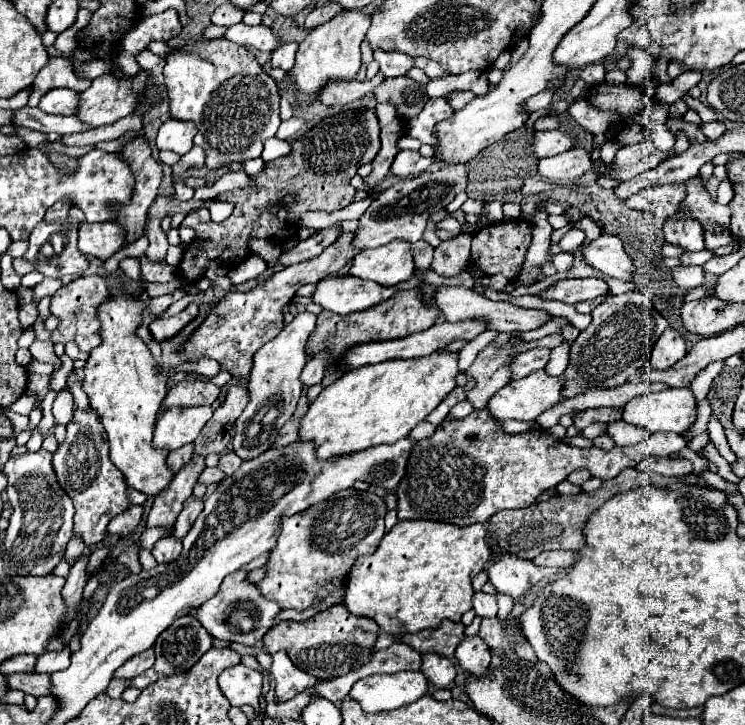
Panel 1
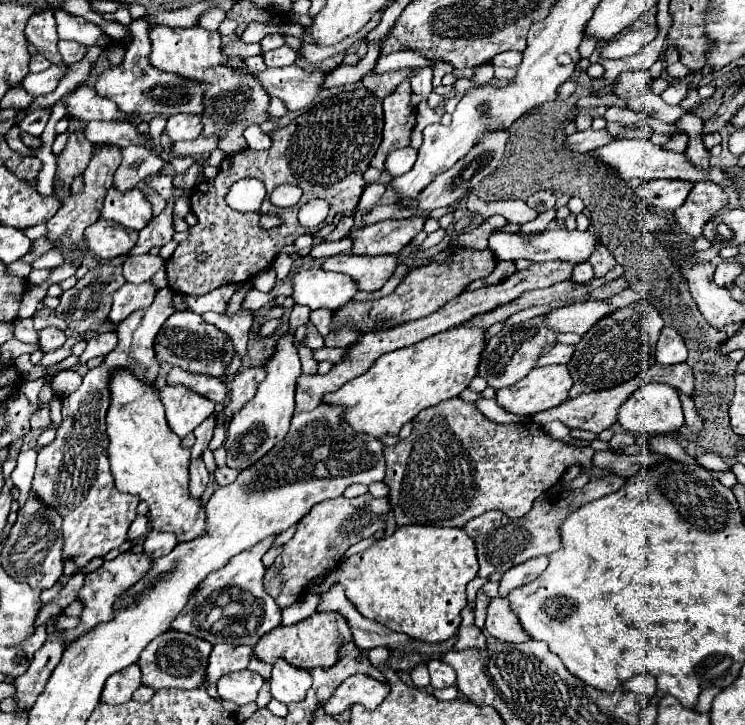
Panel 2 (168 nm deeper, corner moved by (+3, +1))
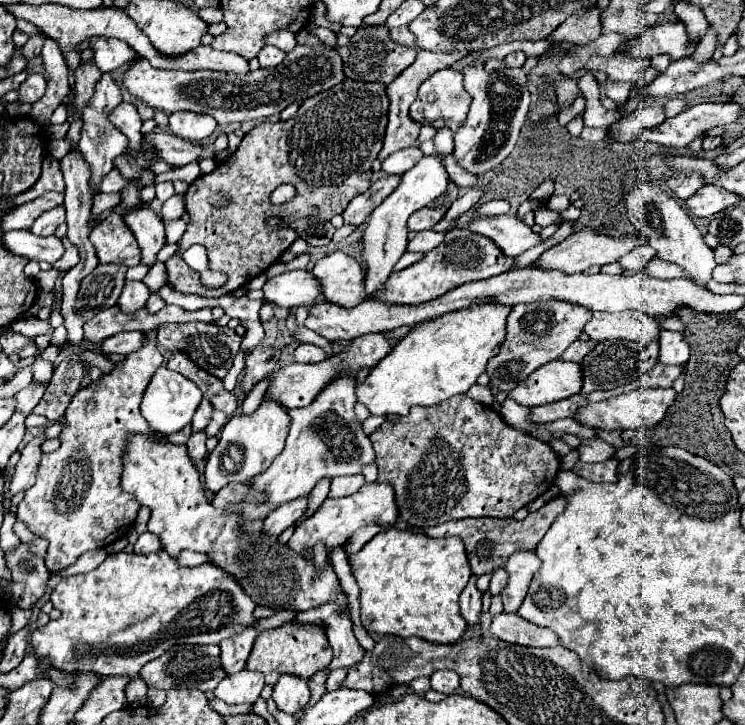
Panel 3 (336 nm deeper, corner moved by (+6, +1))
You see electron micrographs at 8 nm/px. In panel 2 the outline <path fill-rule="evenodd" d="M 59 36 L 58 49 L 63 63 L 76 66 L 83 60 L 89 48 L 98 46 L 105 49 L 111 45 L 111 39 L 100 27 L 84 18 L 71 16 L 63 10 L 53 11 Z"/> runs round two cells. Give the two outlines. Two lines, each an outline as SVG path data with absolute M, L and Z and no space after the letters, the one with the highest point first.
M63 10L53 11L57 23L57 34L62 40L75 40L87 48L98 46L105 49L111 45L111 39L100 27L84 18L71 16Z
M58 40L58 49L62 56L63 63L67 64L68 66L76 66L78 63L83 60L85 55L88 52L87 46L83 46L79 42L75 40Z

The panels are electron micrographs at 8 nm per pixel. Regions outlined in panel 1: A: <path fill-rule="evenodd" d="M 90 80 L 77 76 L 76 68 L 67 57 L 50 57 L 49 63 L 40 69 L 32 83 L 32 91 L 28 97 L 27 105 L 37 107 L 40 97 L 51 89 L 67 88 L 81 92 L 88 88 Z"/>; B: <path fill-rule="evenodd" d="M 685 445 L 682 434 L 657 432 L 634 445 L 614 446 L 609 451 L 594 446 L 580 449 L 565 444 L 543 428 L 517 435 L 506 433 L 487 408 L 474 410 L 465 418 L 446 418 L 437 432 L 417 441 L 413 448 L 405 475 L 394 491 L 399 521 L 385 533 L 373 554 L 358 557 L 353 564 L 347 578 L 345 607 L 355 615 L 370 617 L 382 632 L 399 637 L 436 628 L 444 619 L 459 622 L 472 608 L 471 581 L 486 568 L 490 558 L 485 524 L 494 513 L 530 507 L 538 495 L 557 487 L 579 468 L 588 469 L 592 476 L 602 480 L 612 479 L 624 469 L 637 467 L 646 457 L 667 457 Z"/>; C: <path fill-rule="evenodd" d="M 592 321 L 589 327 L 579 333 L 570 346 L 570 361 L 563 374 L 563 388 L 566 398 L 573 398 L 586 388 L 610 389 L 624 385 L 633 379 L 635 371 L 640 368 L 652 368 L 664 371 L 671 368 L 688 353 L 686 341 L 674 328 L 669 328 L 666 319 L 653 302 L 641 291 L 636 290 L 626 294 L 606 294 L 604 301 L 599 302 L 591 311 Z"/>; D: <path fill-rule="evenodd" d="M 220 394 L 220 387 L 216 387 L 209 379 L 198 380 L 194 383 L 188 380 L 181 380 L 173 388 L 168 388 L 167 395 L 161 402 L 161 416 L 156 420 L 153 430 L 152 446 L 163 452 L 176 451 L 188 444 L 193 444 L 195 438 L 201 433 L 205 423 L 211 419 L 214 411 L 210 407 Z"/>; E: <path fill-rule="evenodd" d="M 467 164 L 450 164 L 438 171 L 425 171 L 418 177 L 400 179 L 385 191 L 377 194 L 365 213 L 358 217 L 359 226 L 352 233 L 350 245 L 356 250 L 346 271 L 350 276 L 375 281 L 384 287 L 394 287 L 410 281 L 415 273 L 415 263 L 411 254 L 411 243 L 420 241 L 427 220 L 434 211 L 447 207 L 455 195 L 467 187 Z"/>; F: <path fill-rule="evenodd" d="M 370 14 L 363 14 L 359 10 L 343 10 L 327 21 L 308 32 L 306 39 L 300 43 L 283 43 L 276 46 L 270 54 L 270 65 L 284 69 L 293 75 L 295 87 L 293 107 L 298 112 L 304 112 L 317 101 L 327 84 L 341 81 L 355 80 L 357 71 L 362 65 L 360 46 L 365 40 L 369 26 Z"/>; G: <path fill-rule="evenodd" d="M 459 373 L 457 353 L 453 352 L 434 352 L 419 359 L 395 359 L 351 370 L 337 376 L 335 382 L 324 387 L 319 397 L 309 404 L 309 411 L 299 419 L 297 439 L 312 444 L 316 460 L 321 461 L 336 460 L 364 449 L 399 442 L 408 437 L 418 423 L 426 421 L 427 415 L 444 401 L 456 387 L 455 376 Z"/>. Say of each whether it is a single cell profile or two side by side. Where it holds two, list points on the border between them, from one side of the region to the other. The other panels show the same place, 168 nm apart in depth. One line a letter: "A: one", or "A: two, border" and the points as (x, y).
A: one
B: two, border (399, 520), (426, 518), (451, 522), (459, 526), (466, 526), (476, 522), (484, 525)
C: two, border (668, 326), (652, 346), (648, 358), (649, 366)
D: two, border (209, 406), (171, 407), (162, 412)
E: two, border (410, 243), (407, 240), (395, 238), (381, 246), (365, 248), (356, 252)
F: two, border (298, 43), (294, 63), (290, 70)
G: one

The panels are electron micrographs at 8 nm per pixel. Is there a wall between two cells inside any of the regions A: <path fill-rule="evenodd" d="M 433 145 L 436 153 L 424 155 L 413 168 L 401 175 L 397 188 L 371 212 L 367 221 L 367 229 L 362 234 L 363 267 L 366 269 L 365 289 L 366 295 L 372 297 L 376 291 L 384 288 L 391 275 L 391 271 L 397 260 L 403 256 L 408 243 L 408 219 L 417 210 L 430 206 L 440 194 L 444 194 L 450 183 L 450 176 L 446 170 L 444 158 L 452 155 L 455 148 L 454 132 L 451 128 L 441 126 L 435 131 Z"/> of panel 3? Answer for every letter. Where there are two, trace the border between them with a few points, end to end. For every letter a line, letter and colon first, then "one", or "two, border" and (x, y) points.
A: one

